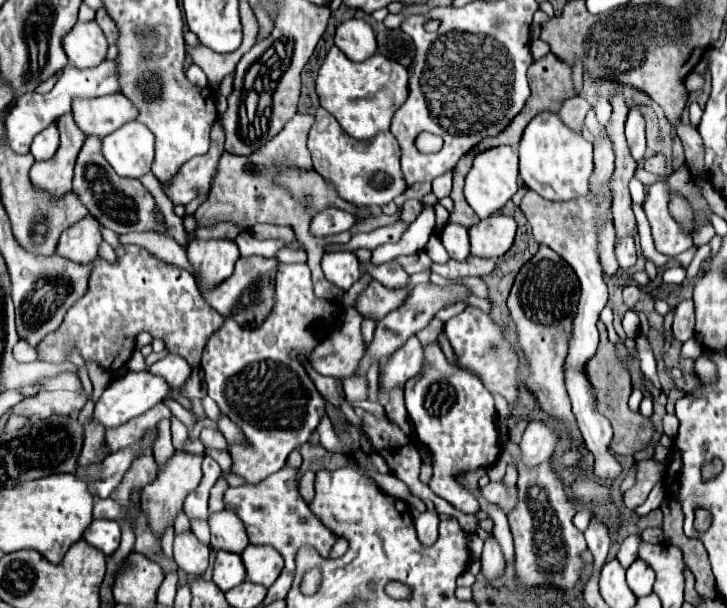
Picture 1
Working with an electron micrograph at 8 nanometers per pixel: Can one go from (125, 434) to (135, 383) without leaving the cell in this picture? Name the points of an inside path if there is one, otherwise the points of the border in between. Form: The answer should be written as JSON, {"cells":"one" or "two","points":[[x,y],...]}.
{"cells":"two","points":[[107,430],[121,424],[126,424],[135,416],[140,416],[153,409],[157,404],[165,402]]}

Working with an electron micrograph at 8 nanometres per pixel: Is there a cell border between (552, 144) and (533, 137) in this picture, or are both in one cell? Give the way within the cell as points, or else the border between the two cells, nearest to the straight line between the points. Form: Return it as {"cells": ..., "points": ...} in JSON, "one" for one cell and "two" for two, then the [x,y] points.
{"cells":"one","points":[[543,131]]}

